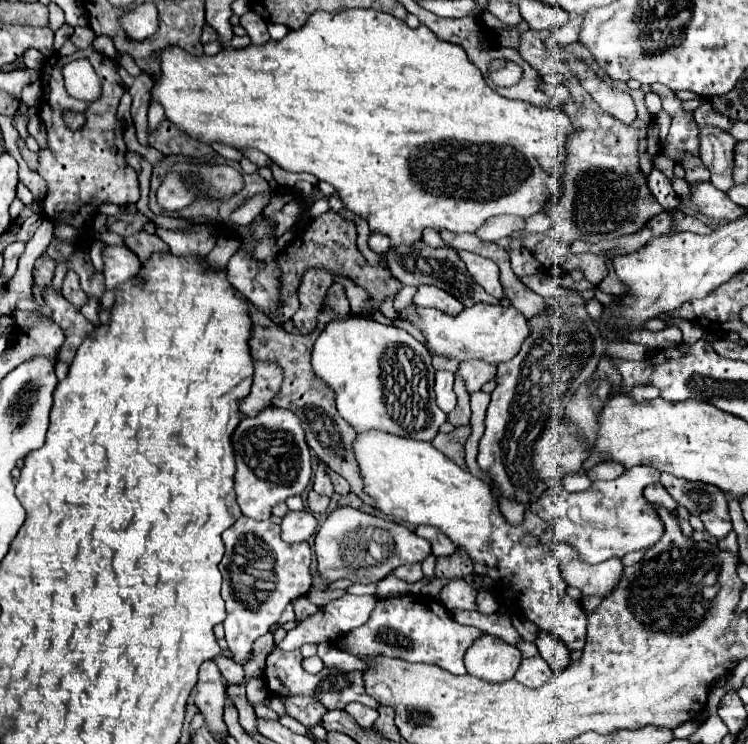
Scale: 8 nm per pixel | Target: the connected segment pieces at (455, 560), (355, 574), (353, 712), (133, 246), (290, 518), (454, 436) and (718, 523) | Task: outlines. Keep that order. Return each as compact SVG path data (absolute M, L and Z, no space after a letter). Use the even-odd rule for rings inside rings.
M458 550L452 556L444 556L436 560L436 578L438 580L452 580L452 578L466 578L472 574L472 560L466 552Z
M344 506L328 514L328 518L322 522L316 538L314 538L314 550L316 550L316 572L322 580L334 582L340 578L348 578L350 582L360 582L360 584L376 584L378 580L386 578L388 574L394 572L394 568L404 566L404 564L414 564L422 562L426 556L430 556L430 542L420 538L418 534L410 532L404 524L386 520L386 518L376 518L372 514L366 514L362 510ZM348 544L354 544L356 558L360 560L358 568L348 566L344 562L344 548Z
M358 702L348 704L348 706L346 706L346 712L348 712L362 728L370 728L370 726L376 722L376 718L378 718L378 712L376 712L374 708L362 706L362 704L358 704Z
M146 230L136 232L134 236L126 236L124 246L130 248L140 260L148 260L150 254L154 254L154 252L162 252L162 250L166 252L168 250L168 246L156 234L148 234Z
M288 512L282 520L284 542L308 542L316 532L316 518L310 512Z
M458 426L454 432L450 434L438 434L432 444L446 454L450 460L454 460L458 466L462 466L466 470L466 462L464 462L464 442L470 436L470 426Z
M662 474L660 482L680 506L704 522L706 532L710 532L716 540L724 538L732 530L728 500L720 488L682 480L670 474Z

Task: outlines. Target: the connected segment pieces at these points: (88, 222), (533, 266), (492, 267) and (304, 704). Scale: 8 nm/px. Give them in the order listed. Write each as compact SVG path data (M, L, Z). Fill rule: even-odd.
M94 48L78 50L72 56L52 56L42 66L42 88L44 96L40 100L40 118L46 124L48 134L48 146L38 152L38 174L48 182L48 194L44 200L44 212L46 216L56 222L68 222L70 226L76 226L82 230L82 236L88 234L86 228L92 228L92 212L98 210L102 202L112 202L118 206L138 202L140 188L138 188L138 174L130 164L126 162L126 144L124 144L125 125L118 122L116 110L120 104L120 98L124 94L122 80L118 72L114 70L114 64L110 58L102 56ZM86 58L96 74L102 80L104 94L98 102L82 102L72 98L62 80L62 66ZM64 110L76 110L86 114L86 124L82 130L72 132L62 122Z
M518 248L510 254L512 260L512 270L518 278L524 278L528 274L536 274L540 272L540 264L536 262L536 258L526 250L526 248Z
M458 252L460 260L464 260L468 272L472 274L472 278L492 296L496 298L504 298L504 288L498 280L500 272L498 272L498 266L492 262L492 260L486 260L478 254L470 254L470 252Z
M276 696L276 698L284 704L288 716L296 718L306 728L320 724L320 718L328 712L326 706L312 696Z

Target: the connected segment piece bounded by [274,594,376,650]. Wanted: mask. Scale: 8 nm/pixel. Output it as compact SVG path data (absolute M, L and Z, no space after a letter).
M344 594L342 598L328 602L324 608L318 608L316 614L312 614L306 620L298 622L296 628L290 630L284 636L284 640L278 642L274 648L278 648L278 650L294 650L294 648L300 648L306 642L314 642L314 644L334 642L340 634L346 634L346 632L354 630L356 626L362 626L368 620L368 616L374 610L374 606L376 606L376 598L374 596L350 596L350 594Z

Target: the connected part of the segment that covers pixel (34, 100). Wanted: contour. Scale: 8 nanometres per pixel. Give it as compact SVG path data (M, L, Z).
M38 82L26 84L22 90L22 100L26 100L26 106L36 106L40 100L40 84Z

